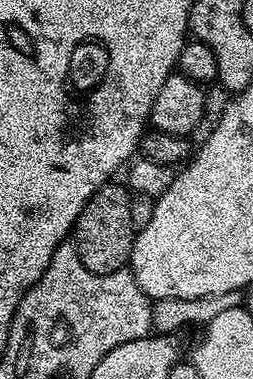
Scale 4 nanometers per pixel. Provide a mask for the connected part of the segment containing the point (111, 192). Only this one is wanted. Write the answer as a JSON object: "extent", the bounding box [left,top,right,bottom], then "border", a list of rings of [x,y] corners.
{"extent":[73,183,137,276],"border":[[[115,183],[102,184],[95,191],[93,198],[85,202],[73,229],[73,243],[85,270],[102,276],[126,269],[137,243],[137,229],[129,214],[132,193],[122,183]]]}

